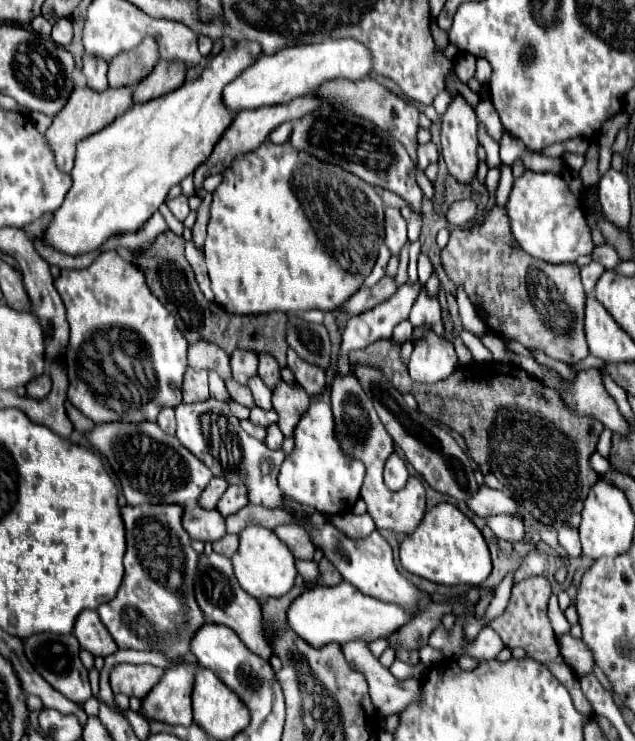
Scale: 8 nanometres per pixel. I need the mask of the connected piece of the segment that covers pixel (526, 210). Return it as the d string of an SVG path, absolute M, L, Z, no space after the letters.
M526 170L514 182L506 208L512 234L526 254L550 264L568 264L576 262L582 254L592 254L594 244L590 238L590 228L584 220L582 202L570 192L560 174Z

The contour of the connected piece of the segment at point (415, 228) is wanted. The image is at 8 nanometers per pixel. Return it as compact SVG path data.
M408 205L402 208L400 212L403 218L407 221L408 239L411 242L418 240L423 226L421 214L411 211Z

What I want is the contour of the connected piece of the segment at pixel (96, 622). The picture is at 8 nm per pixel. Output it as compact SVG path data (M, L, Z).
M84 610L74 626L74 636L78 638L80 646L88 652L92 652L94 656L110 656L114 652L118 652L116 642L112 640L112 636L106 632L104 624L100 622L98 614L94 610Z

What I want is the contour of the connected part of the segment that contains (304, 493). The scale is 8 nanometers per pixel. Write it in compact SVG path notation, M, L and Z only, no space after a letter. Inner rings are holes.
M312 400L308 412L296 426L294 440L294 452L286 456L278 476L278 484L284 496L324 516L350 512L354 508L354 502L360 498L360 486L366 476L366 466L360 460L350 458L340 448L340 442L334 434L334 416L330 406L322 400Z

